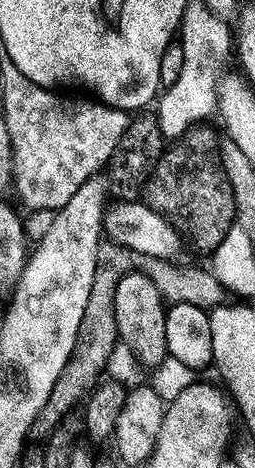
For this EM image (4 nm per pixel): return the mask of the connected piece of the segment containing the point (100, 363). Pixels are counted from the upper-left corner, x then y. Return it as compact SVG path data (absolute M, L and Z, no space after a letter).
M107 244L102 247L97 256L96 276L92 282L92 294L89 296L88 307L85 308L83 323L76 338L72 356L67 367L61 372L60 378L53 386L49 400L41 408L40 414L33 421L30 432L30 441L35 444L46 443L51 433L59 426L60 422L70 415L75 405L93 390L100 379L99 373L107 366L111 353L117 347L117 337L114 322L114 290L118 281L131 271L147 274L149 280L160 290L164 303L193 304L204 308L222 306L228 301L229 291L223 286L221 280L210 269L197 270L187 266L175 266L174 261L162 258L150 258L136 250L126 250L124 246Z

